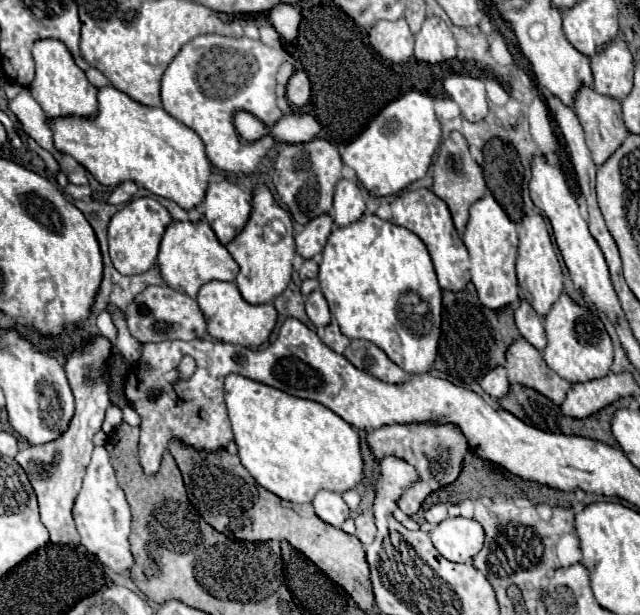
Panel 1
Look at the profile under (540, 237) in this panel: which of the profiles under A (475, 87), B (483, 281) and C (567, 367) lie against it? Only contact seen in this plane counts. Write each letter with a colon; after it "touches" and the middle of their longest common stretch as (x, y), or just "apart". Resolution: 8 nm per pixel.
A: apart
B: touches (515, 260)
C: touches (552, 306)

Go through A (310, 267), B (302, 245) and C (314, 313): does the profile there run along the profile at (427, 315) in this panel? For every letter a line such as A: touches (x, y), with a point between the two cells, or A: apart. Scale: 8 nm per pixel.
A: touches (318, 268)
B: touches (326, 241)
C: touches (326, 301)

